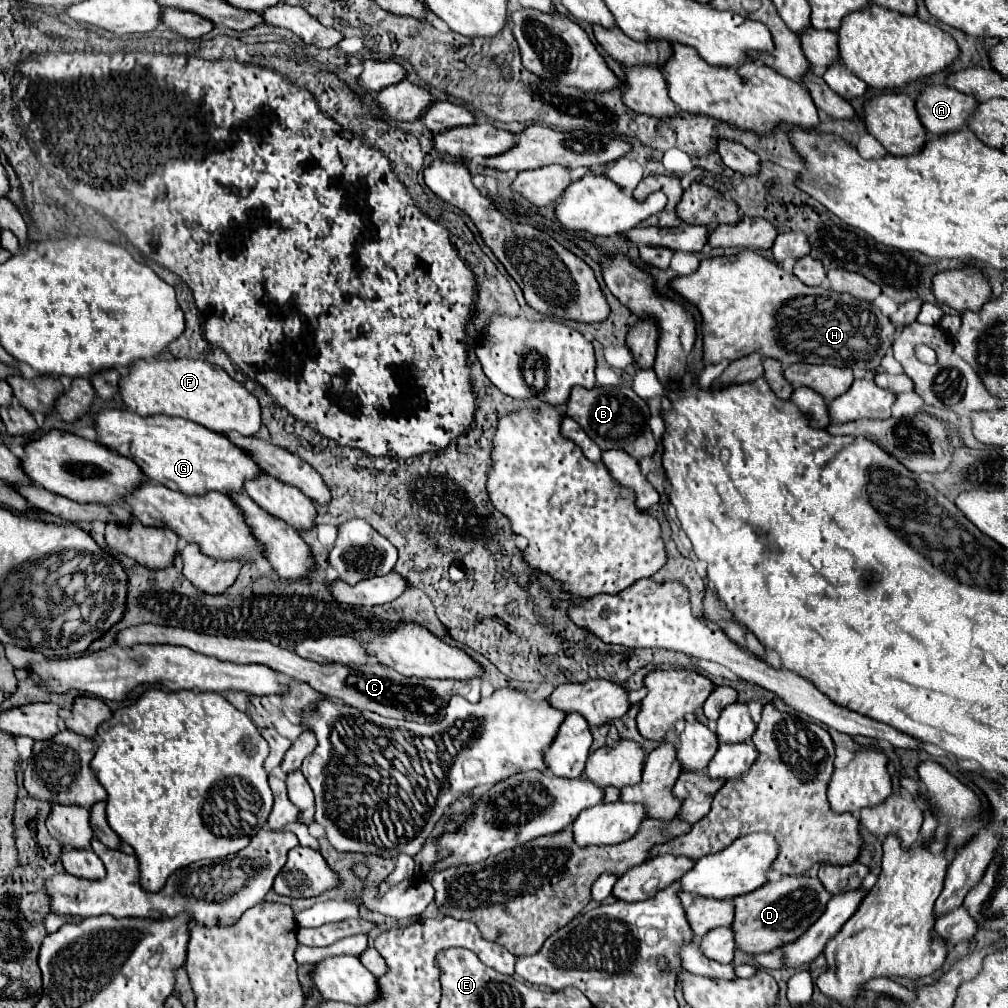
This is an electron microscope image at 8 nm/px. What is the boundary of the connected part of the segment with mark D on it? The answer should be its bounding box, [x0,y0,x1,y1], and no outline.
[731,875,831,955]

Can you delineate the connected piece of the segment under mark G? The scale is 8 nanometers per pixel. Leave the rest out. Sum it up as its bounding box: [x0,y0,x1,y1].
[95,409,263,495]

